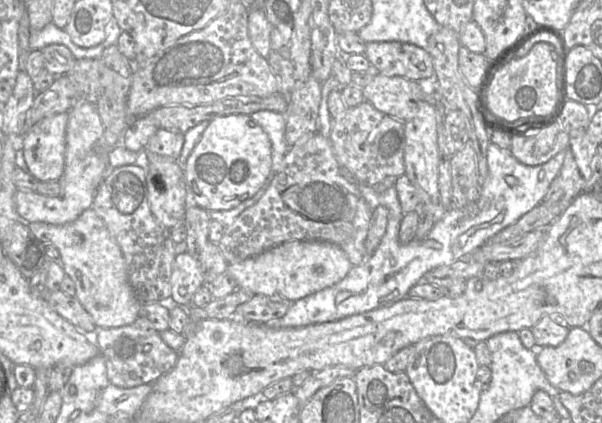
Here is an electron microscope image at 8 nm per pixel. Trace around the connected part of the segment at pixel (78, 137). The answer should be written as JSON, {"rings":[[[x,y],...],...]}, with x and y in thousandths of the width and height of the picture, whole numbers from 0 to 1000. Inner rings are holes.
{"rings":[[[143,239],[128,241],[113,265],[106,407],[96,430],[101,456],[93,466],[55,452],[28,449],[27,496],[43,525],[73,525],[106,532],[125,522],[138,499],[151,492],[161,444],[183,402],[181,357],[188,350],[173,329],[173,298],[159,251]]]}

